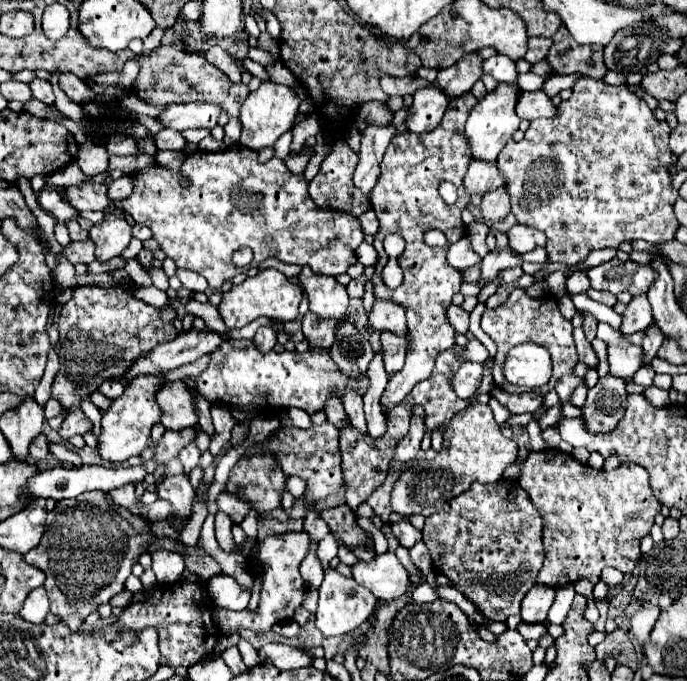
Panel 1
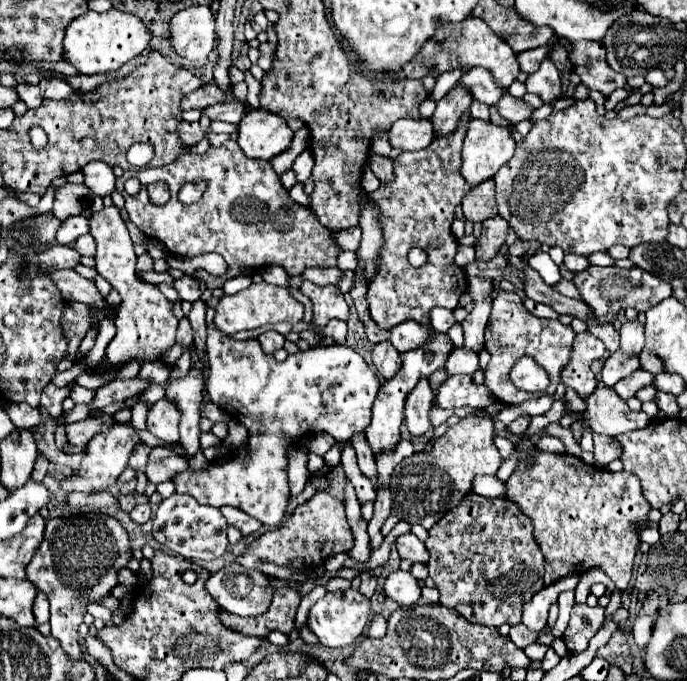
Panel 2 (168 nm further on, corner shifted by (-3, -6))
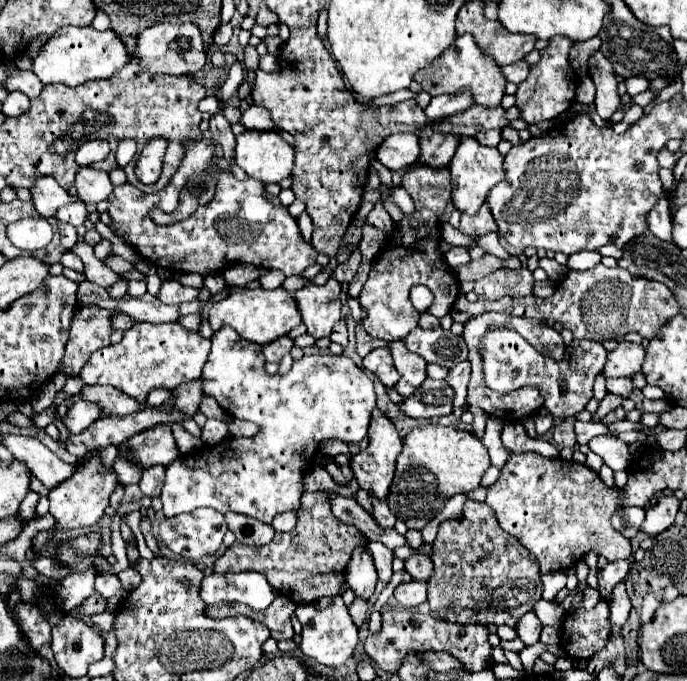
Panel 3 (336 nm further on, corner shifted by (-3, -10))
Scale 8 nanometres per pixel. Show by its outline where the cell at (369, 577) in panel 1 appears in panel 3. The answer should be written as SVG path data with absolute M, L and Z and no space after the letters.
M402 582L396 590L394 590L394 598L402 604L402 606L418 606L426 600L426 582Z

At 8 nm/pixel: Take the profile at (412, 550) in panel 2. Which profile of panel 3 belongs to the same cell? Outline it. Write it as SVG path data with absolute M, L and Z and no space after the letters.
M414 554L404 564L406 564L406 572L414 580L428 580L430 578L430 572L432 572L432 560L430 560L430 556Z

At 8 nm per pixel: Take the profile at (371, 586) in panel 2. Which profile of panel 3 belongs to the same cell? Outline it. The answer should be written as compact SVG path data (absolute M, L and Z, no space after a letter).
M358 596L358 598L352 602L352 606L350 606L350 616L354 616L354 622L356 622L358 626L364 624L366 612L368 612L368 602Z

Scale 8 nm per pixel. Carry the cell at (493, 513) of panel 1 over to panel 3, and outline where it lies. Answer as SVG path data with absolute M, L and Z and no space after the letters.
M468 500L464 504L462 520L444 520L438 526L438 536L432 544L434 572L428 578L428 604L436 618L456 624L494 624L514 628L518 618L534 608L542 598L540 566L532 552L528 552L514 536L504 532L496 520L496 514L486 502Z

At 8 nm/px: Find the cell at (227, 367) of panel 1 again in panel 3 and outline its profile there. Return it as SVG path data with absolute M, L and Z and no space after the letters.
M230 326L216 330L210 342L212 342L212 350L208 354L202 372L204 394L212 396L220 404L220 408L228 410L232 416L256 422L260 426L260 432L248 440L230 438L228 442L206 448L204 454L196 452L188 456L178 456L166 468L166 480L160 496L164 502L164 516L176 516L182 512L192 512L202 506L210 506L222 514L230 510L244 516L252 516L264 524L272 524L274 516L286 510L300 508L302 478L308 464L312 464L318 452L318 444L322 440L338 438L344 442L360 442L362 438L366 438L370 414L376 406L374 382L346 354L340 356L308 354L302 356L300 360L294 360L288 374L268 376L264 368L266 362L262 356L262 346L254 342L246 342Z

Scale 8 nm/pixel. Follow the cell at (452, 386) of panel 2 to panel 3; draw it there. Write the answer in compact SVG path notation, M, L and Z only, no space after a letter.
M426 378L424 384L414 392L414 396L402 402L400 410L416 420L428 420L434 416L452 414L452 400L454 400L454 390L446 380Z

